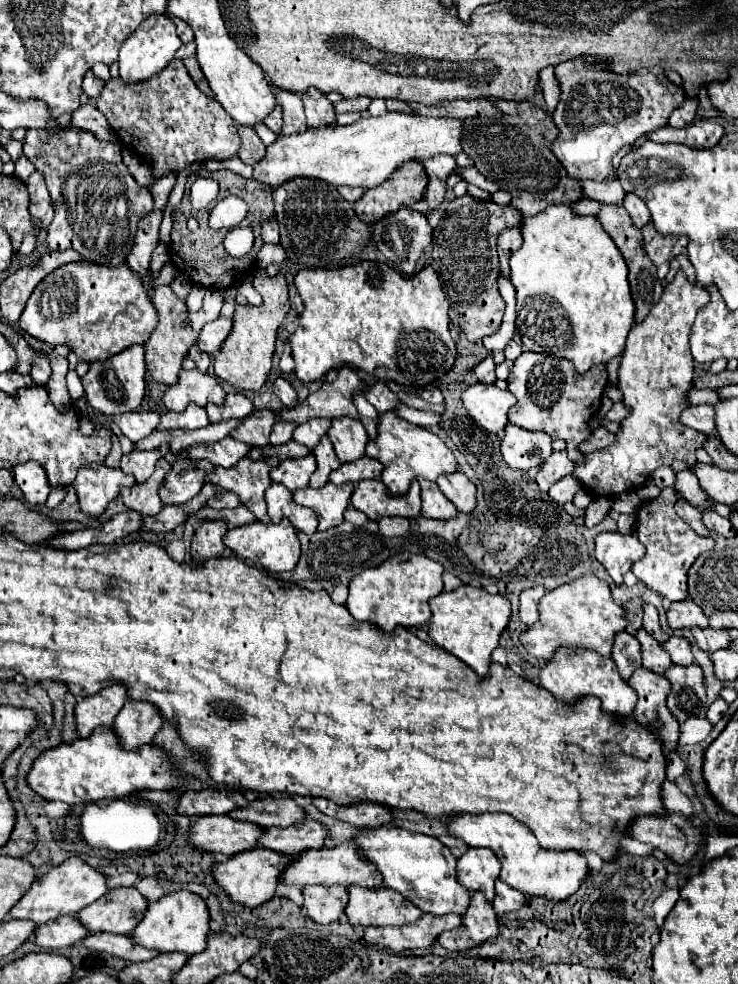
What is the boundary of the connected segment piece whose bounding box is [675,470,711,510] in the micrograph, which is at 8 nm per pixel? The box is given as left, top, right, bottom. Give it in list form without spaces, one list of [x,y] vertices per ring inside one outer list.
[[[685,470],[685,472],[679,472],[677,474],[677,482],[675,482],[675,490],[681,498],[689,500],[691,504],[695,504],[697,508],[711,508],[711,498],[707,494],[703,494],[693,470]]]

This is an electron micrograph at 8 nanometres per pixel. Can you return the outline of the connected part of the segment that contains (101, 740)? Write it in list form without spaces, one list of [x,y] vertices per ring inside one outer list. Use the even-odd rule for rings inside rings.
[[[95,728],[89,738],[63,742],[39,754],[27,774],[27,784],[45,800],[61,800],[65,804],[97,802],[103,798],[121,798],[141,790],[171,790],[183,786],[175,766],[161,754],[159,748],[147,744],[141,750],[125,752],[111,728]]]

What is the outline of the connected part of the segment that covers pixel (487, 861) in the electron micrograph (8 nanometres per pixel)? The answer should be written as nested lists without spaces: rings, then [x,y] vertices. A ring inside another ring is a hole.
[[[469,848],[457,860],[457,882],[469,892],[479,890],[491,902],[495,898],[495,880],[499,878],[501,864],[489,848]]]

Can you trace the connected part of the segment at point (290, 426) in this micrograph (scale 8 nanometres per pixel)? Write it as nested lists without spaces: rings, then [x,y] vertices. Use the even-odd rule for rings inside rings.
[[[285,420],[275,422],[273,432],[271,432],[271,444],[279,446],[279,444],[289,442],[289,440],[291,440],[291,434],[293,434],[293,430],[295,430],[295,426],[297,426],[295,422],[285,422]]]

